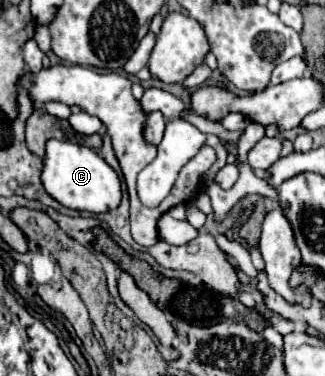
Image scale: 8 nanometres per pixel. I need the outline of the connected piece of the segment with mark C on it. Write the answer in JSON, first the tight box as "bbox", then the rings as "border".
{"bbox":[42,139,122,213],"border":[[[50,139],[46,143],[42,185],[58,203],[78,211],[108,213],[116,209],[122,201],[122,183],[118,173],[104,161],[98,151],[70,141]]]}

